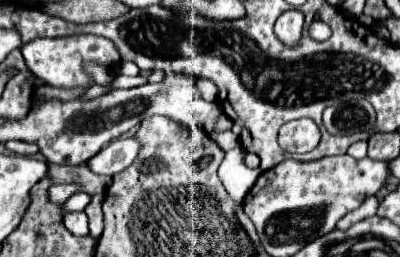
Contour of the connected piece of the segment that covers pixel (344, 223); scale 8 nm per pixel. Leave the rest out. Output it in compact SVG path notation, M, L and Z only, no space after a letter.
M368 197L358 209L350 211L348 215L344 215L340 221L338 221L338 229L350 229L350 225L358 223L358 221L364 221L366 217L372 217L376 215L376 209L378 209L378 199L376 197Z

